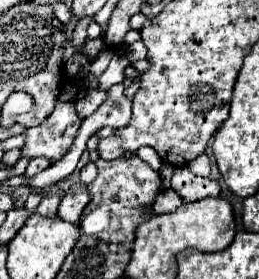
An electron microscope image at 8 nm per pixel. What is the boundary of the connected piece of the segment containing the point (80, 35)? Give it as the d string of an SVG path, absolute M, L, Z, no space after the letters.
M86 17L82 19L82 21L78 21L71 38L71 44L75 47L83 45L88 38L87 28L89 24L92 22L93 17Z

